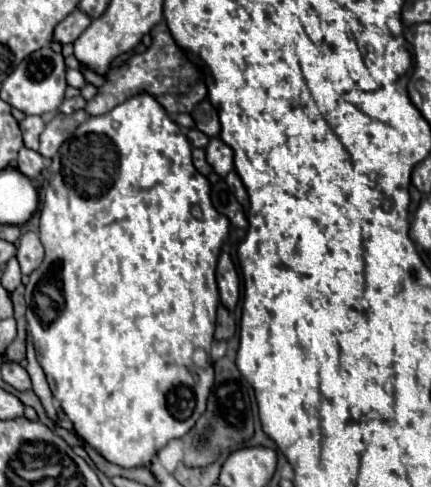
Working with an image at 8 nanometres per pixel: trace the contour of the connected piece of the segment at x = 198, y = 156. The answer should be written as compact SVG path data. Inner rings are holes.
M194 148L194 150L192 150L192 162L194 162L194 168L196 168L200 174L208 176L208 174L212 172L212 168L210 168L210 166L208 166L208 162L206 162L204 150L198 150L198 148Z

